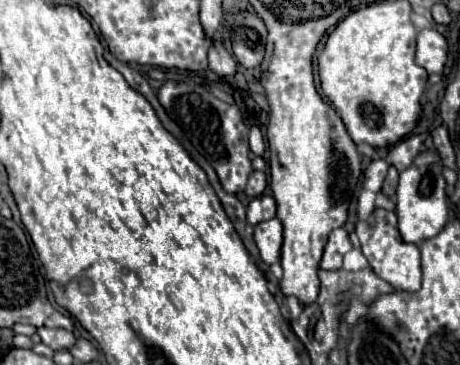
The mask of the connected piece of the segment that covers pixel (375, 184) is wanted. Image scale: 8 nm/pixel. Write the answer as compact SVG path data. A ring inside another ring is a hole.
M385 159L371 161L369 167L363 173L363 187L369 189L369 191L379 193L381 191L381 185L383 185L383 179L387 175L387 169L389 169L389 165L387 165Z

